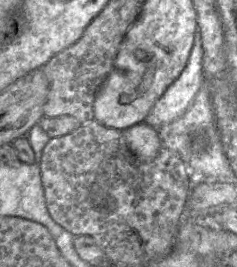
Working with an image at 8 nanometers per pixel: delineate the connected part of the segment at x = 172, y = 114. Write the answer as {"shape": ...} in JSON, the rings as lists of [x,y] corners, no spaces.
{"shape":[[[197,29],[185,68],[154,104],[145,122],[158,129],[177,120],[187,111],[202,86],[203,48],[201,34]]]}

